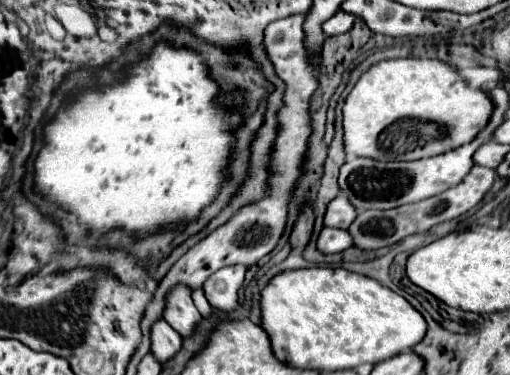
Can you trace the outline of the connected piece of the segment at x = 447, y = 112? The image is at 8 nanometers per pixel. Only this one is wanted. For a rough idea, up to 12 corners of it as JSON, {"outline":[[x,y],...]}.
{"outline":[[436,58],[382,60],[344,104],[348,154],[468,144],[494,102]]}

